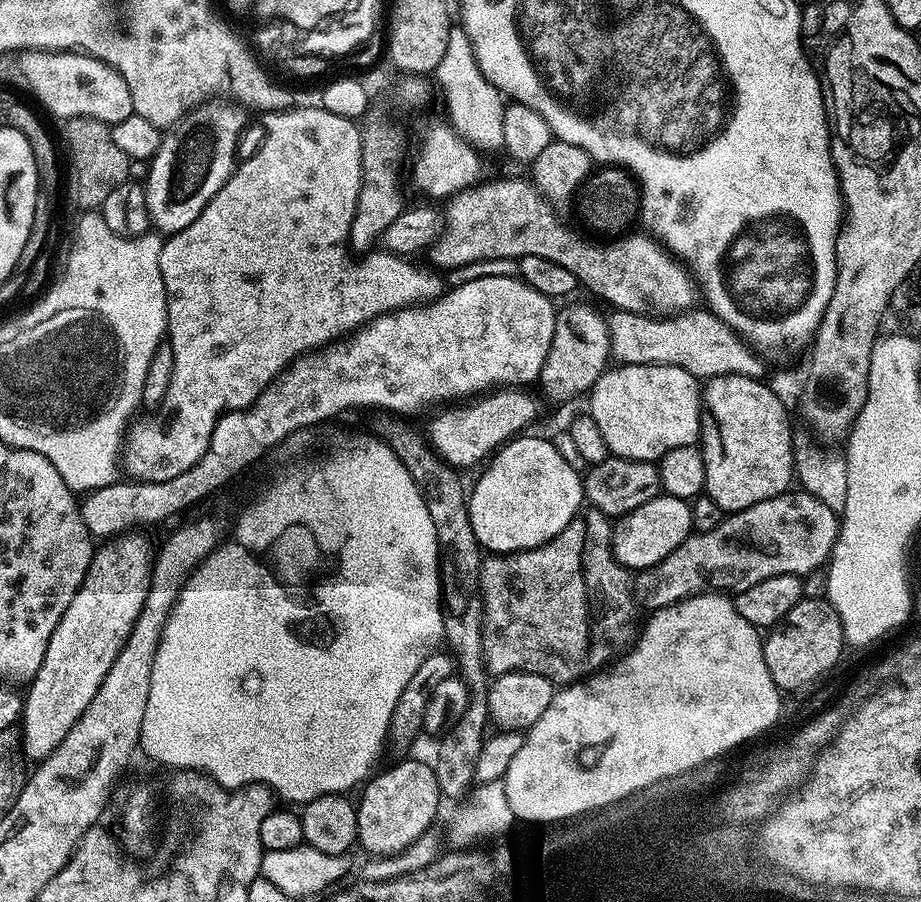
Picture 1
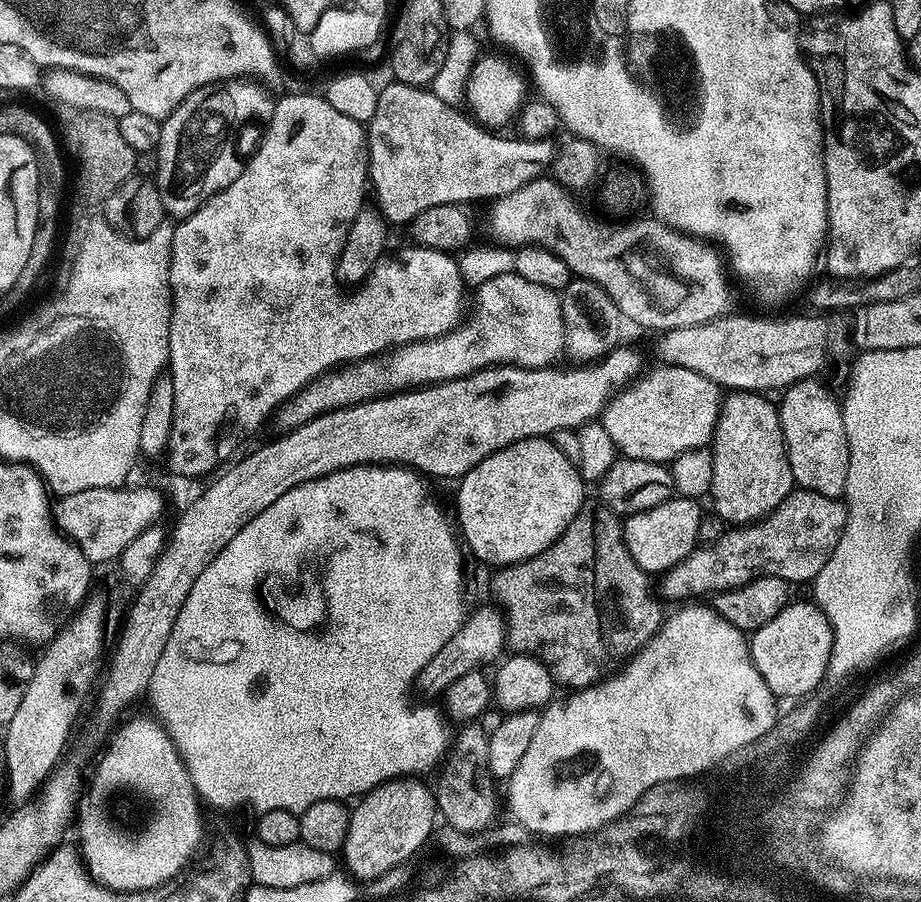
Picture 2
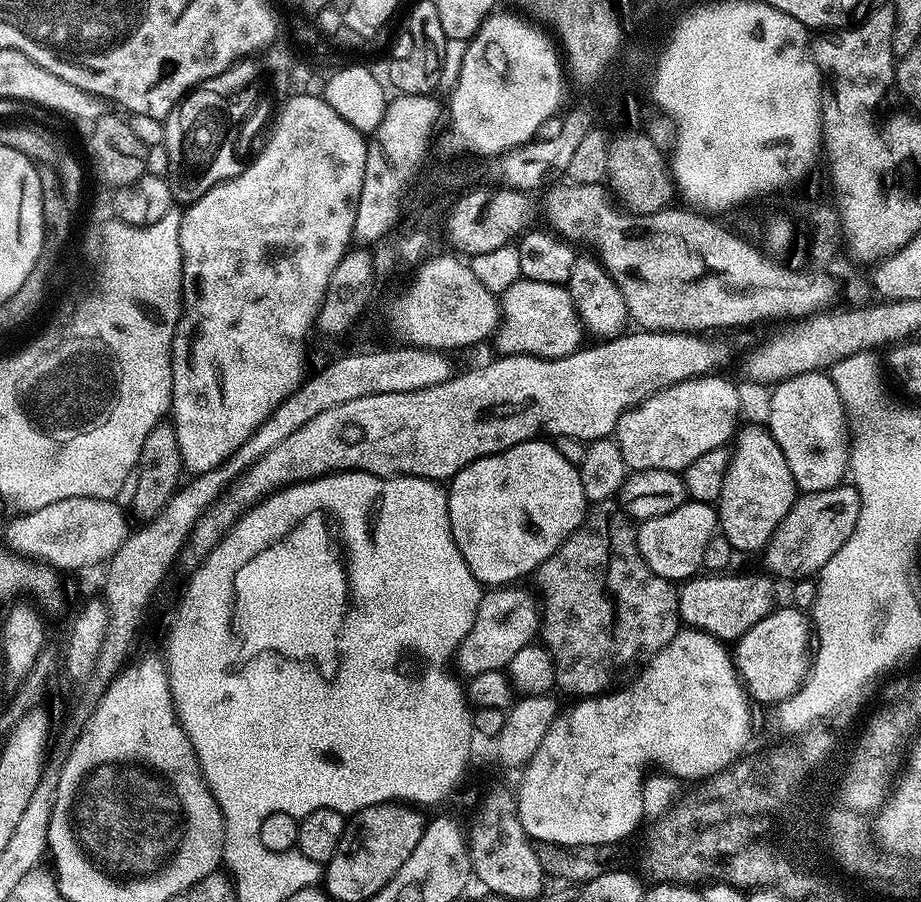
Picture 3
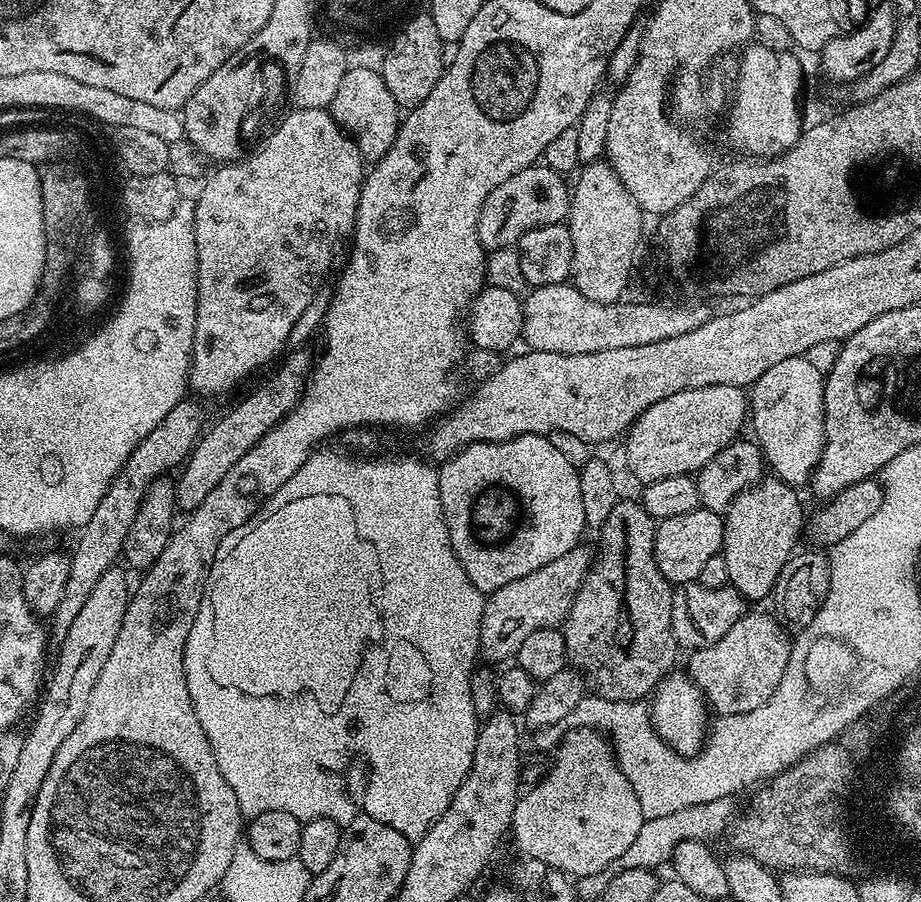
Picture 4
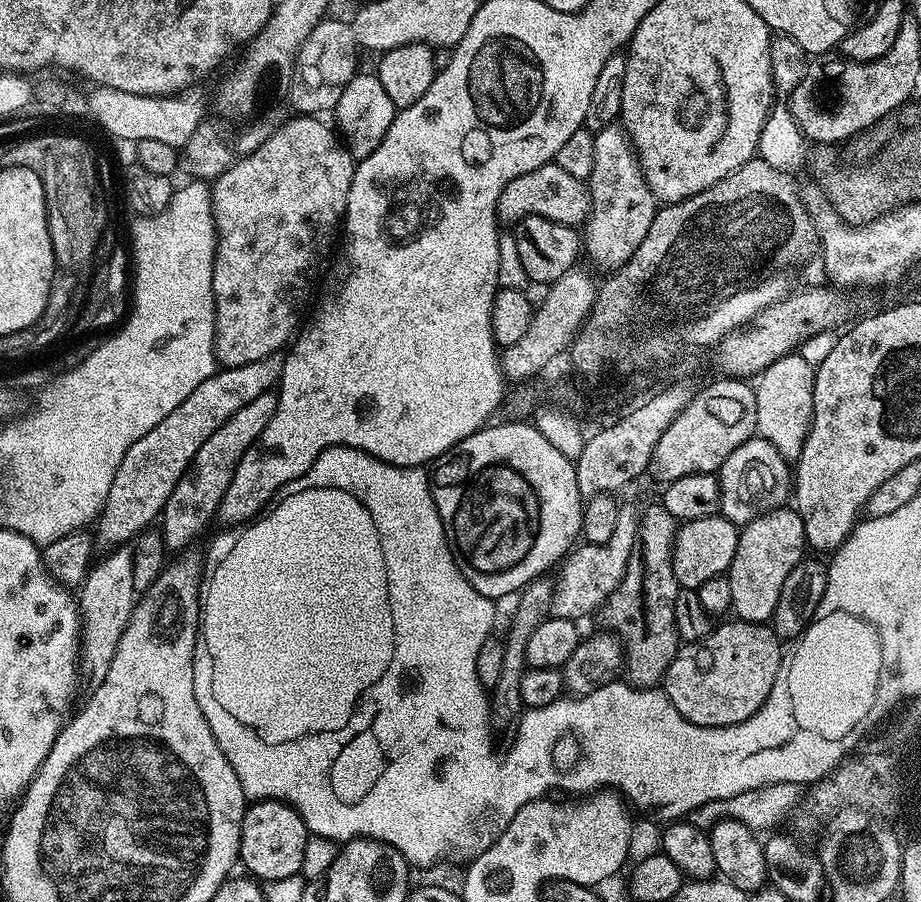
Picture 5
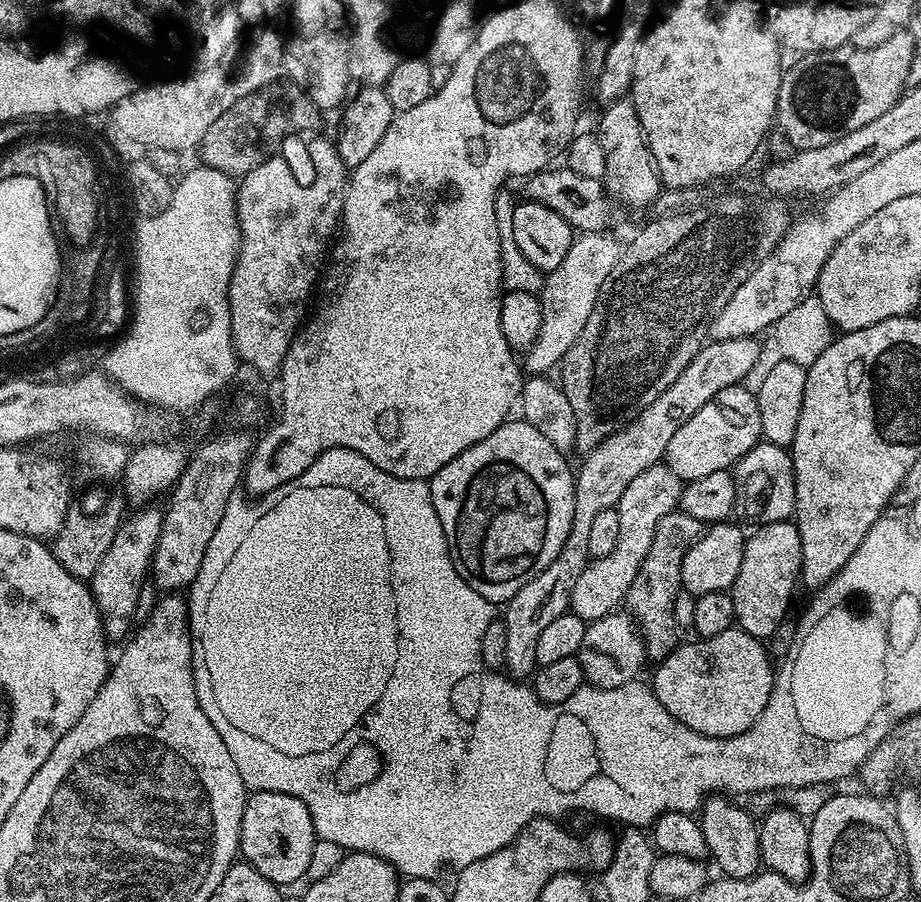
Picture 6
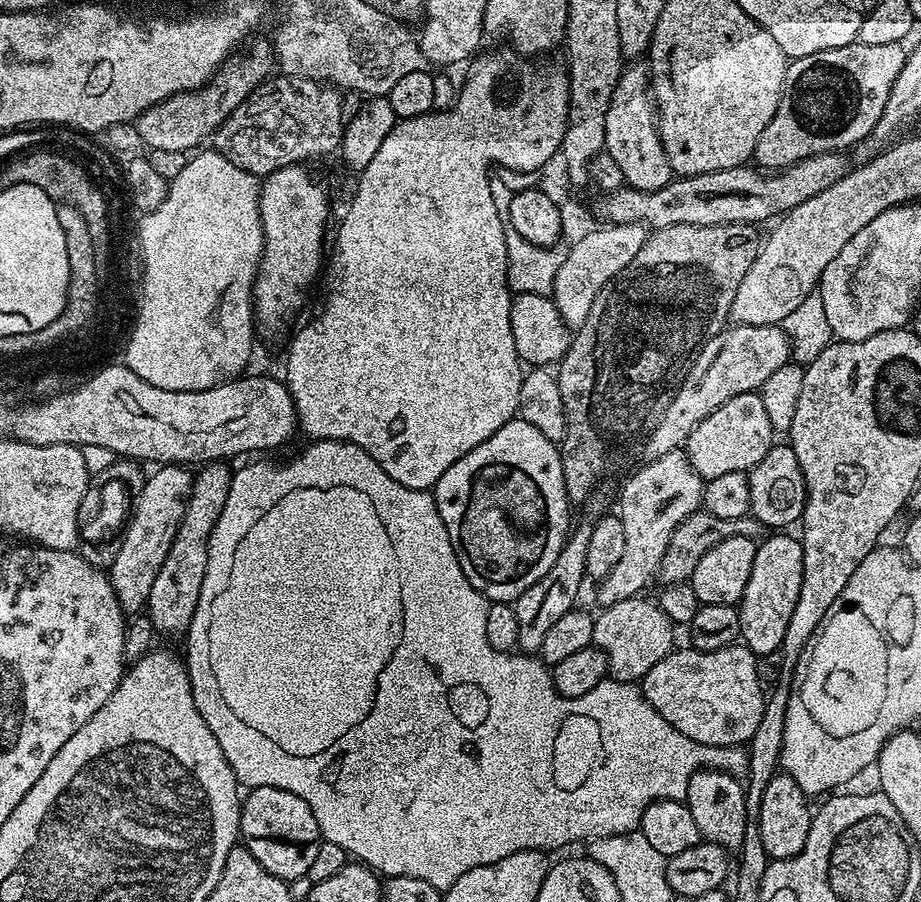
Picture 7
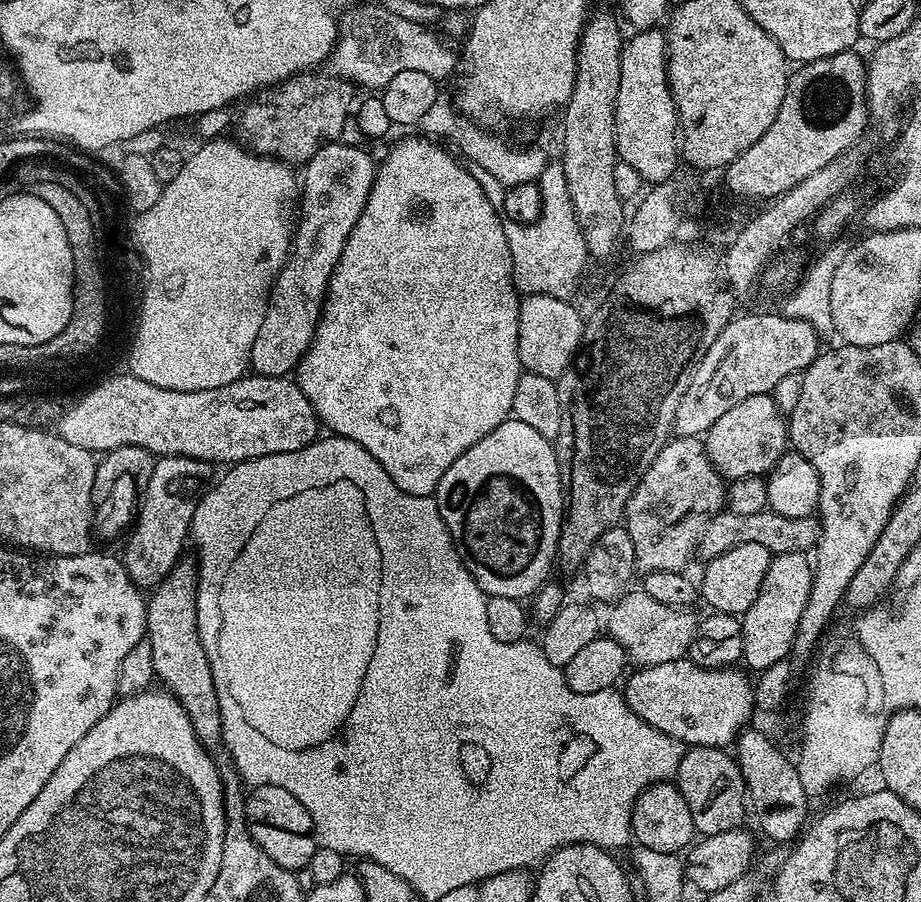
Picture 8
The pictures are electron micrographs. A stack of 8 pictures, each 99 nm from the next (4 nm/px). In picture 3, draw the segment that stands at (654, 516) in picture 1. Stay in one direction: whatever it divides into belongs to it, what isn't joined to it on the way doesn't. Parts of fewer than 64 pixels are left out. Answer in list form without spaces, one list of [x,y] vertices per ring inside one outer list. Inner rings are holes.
[[[689,499],[678,506],[678,510],[670,510],[670,514],[658,514],[643,521],[636,530],[636,545],[654,574],[673,582],[683,582],[691,580],[703,569],[702,553],[706,550],[706,542],[710,542],[717,532],[717,509],[711,504]]]

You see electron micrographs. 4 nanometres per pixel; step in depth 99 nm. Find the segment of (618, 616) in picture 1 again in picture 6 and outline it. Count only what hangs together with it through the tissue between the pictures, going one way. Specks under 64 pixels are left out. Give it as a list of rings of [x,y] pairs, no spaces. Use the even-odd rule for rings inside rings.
[[[677,510],[663,516],[658,522],[654,542],[638,570],[638,578],[634,578],[628,591],[626,608],[644,637],[644,651],[649,661],[665,660],[678,646],[674,602],[682,591],[682,558],[686,550],[690,550],[692,541],[699,538],[701,531],[698,518],[690,518],[690,514],[685,512]]]

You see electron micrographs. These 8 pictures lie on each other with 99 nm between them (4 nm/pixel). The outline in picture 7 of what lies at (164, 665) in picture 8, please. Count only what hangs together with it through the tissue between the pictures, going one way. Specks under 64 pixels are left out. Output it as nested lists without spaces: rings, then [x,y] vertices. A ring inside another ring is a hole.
[[[224,462],[205,464],[208,465],[200,473],[198,471],[195,473],[192,492],[188,495],[188,509],[186,514],[182,514],[178,534],[174,534],[174,542],[170,546],[170,554],[166,554],[166,562],[162,562],[158,578],[154,578],[154,586],[150,586],[146,613],[152,619],[155,631],[160,634],[162,632],[184,634],[192,625],[194,610],[198,606],[198,594],[202,594],[202,578],[206,578],[210,534],[230,494],[233,469],[227,468],[224,465],[227,463]]]

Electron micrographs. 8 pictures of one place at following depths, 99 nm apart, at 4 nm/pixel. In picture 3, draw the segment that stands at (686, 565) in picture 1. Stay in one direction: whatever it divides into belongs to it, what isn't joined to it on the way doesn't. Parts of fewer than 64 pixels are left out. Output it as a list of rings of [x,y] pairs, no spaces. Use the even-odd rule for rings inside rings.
[[[841,482],[836,488],[821,492],[797,495],[796,505],[788,511],[786,518],[782,518],[782,522],[778,522],[778,530],[774,530],[767,548],[763,549],[762,557],[769,568],[767,571],[787,582],[819,573],[826,562],[830,562],[830,558],[842,550],[846,538],[854,534],[859,513],[860,491],[848,482]]]

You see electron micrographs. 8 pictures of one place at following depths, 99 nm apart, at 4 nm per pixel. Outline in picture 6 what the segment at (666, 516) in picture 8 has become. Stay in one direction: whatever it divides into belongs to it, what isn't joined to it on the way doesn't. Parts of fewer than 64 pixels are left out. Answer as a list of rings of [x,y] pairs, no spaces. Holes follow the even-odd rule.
[[[663,463],[656,464],[650,470],[642,470],[638,474],[638,478],[634,478],[634,482],[630,482],[630,486],[626,486],[626,490],[622,494],[618,505],[620,513],[618,546],[614,546],[614,550],[609,556],[601,556],[593,559],[584,567],[572,591],[571,611],[583,618],[585,622],[591,622],[617,611],[627,601],[630,586],[634,582],[634,578],[638,578],[638,570],[642,566],[642,562],[654,542],[654,534],[658,530],[658,522],[666,514],[677,511],[680,502],[681,487],[682,481]]]

